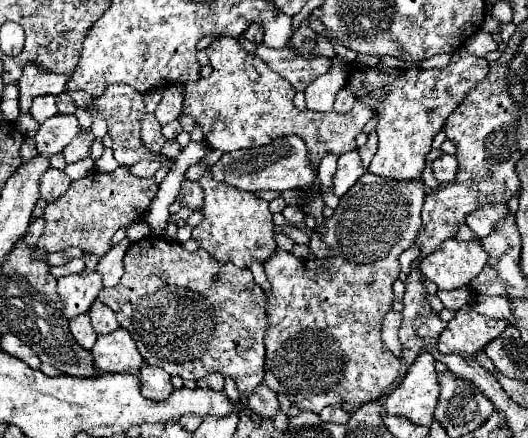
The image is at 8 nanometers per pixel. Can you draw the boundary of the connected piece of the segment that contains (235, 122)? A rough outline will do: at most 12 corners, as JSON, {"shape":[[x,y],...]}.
{"shape":[[233,37],[205,53],[183,113],[229,153],[299,135],[317,167],[373,117],[297,111],[293,85]]}

